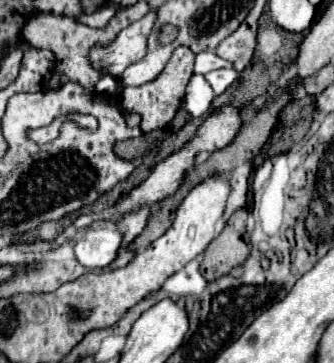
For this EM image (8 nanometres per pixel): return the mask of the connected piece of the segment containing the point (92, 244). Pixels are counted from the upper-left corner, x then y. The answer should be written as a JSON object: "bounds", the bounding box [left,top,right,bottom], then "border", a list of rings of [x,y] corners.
{"bounds":[75,225,123,269],"border":[[[116,225],[89,229],[75,241],[75,255],[81,265],[91,269],[103,269],[111,265],[123,243],[123,233]]]}

